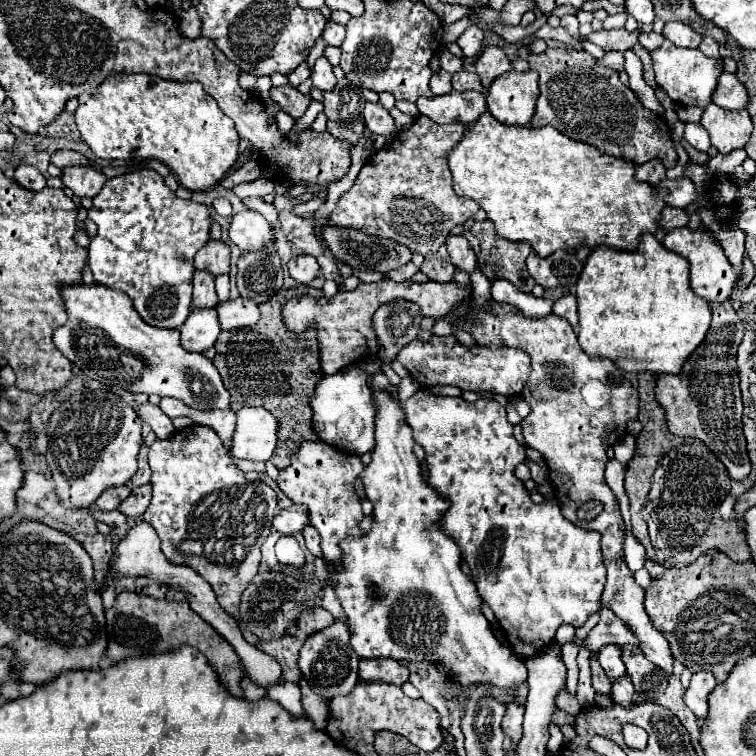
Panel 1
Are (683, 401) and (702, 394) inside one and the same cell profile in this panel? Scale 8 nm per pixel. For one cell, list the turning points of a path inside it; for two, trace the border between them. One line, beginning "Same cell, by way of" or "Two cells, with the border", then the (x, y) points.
Same cell, by way of (693, 402)

